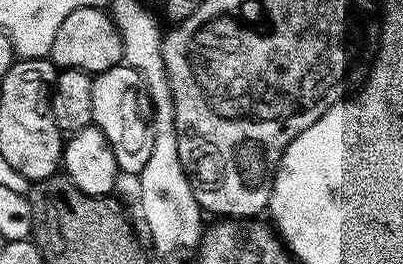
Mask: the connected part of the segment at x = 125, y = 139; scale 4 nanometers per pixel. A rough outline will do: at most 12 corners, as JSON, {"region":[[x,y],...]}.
{"region":[[125,63],[91,78],[94,128],[120,174],[153,151],[151,100]]}

